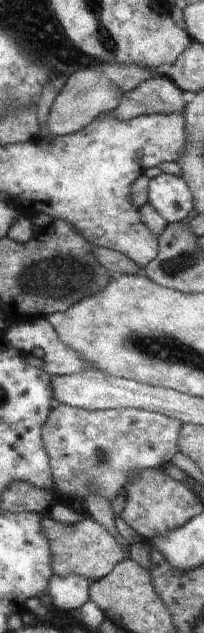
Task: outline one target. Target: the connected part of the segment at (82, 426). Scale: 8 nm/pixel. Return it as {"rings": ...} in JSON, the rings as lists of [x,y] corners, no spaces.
{"rings":[[[55,403],[54,407],[52,407],[51,411],[48,413],[46,422],[44,423],[44,426],[41,428],[40,431],[41,441],[44,445],[44,450],[49,458],[49,465],[51,468],[53,482],[53,491],[57,492],[60,497],[64,497],[64,499],[68,500],[66,502],[67,504],[71,504],[71,502],[74,501],[76,497],[81,497],[84,501],[84,499],[87,497],[87,492],[89,491],[89,488],[91,488],[98,496],[101,496],[104,500],[110,502],[111,507],[111,502],[123,491],[127,480],[135,472],[151,468],[160,468],[161,466],[165,466],[165,463],[171,462],[173,456],[177,452],[179,452],[177,444],[179,439],[179,430],[181,429],[181,427],[182,424],[180,424],[178,421],[161,415],[157,412],[148,412],[145,410],[136,410],[133,408],[125,408],[124,410],[119,408],[110,410],[84,410],[81,408],[76,408],[75,406]]]}

